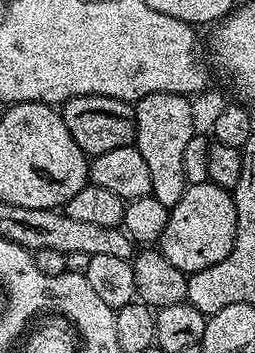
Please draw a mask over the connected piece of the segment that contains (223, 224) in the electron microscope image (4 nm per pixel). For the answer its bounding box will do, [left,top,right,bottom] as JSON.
[159,180,237,275]

